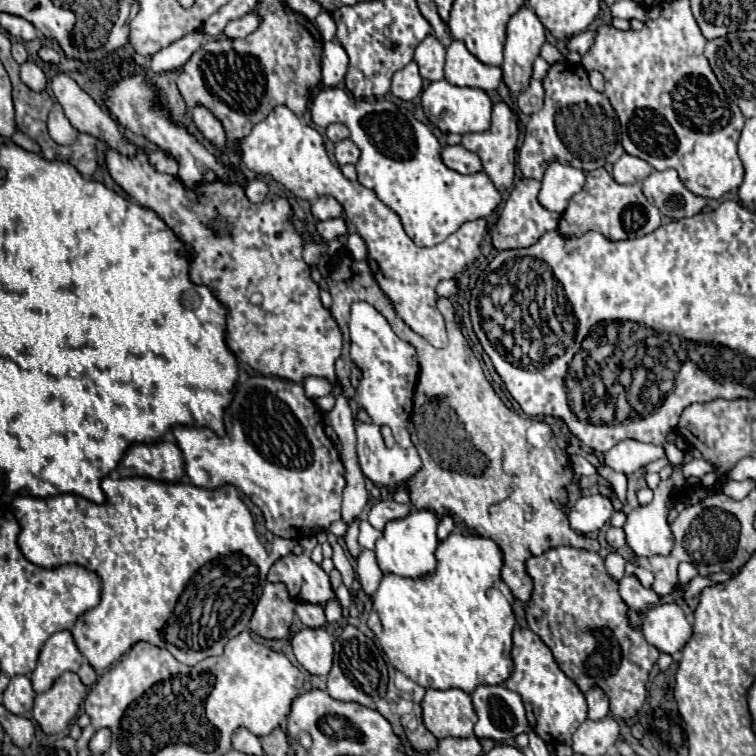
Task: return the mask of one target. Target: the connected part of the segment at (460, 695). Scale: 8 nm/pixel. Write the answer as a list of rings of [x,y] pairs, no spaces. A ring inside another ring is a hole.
[[[426,690],[422,700],[422,714],[426,728],[436,738],[468,738],[474,734],[476,712],[470,694],[464,690]]]

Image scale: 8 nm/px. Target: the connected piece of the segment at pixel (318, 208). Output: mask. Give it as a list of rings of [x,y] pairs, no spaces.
[[[324,196],[324,198],[318,198],[314,204],[312,204],[312,216],[316,220],[330,220],[330,218],[338,218],[342,216],[342,206],[338,200],[330,198],[330,196]]]

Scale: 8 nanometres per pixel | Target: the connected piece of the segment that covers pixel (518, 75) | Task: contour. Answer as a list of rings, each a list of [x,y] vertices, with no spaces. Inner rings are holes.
[[[520,8],[508,22],[508,34],[504,44],[502,80],[512,94],[526,90],[532,78],[532,64],[546,42],[546,32],[534,10]]]

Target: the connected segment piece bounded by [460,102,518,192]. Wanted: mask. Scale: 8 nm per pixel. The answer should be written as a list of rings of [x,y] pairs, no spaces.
[[[498,102],[492,106],[492,126],[486,132],[480,134],[464,134],[462,136],[462,146],[474,154],[480,156],[484,172],[490,176],[498,192],[504,192],[512,186],[514,180],[514,170],[516,170],[516,142],[518,142],[518,122],[512,110],[504,104]]]

